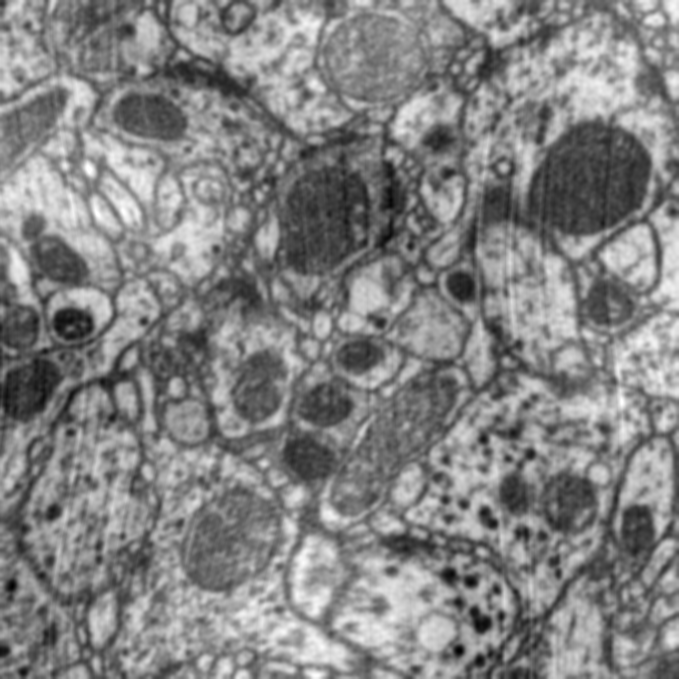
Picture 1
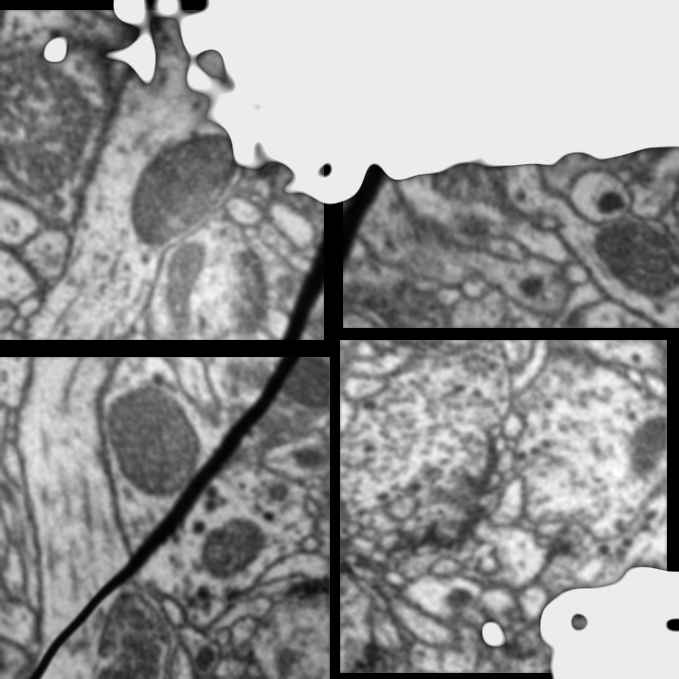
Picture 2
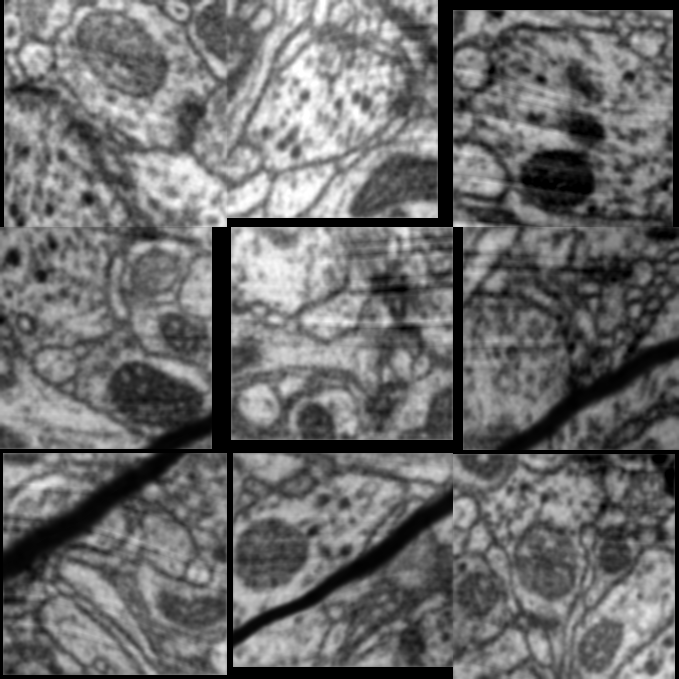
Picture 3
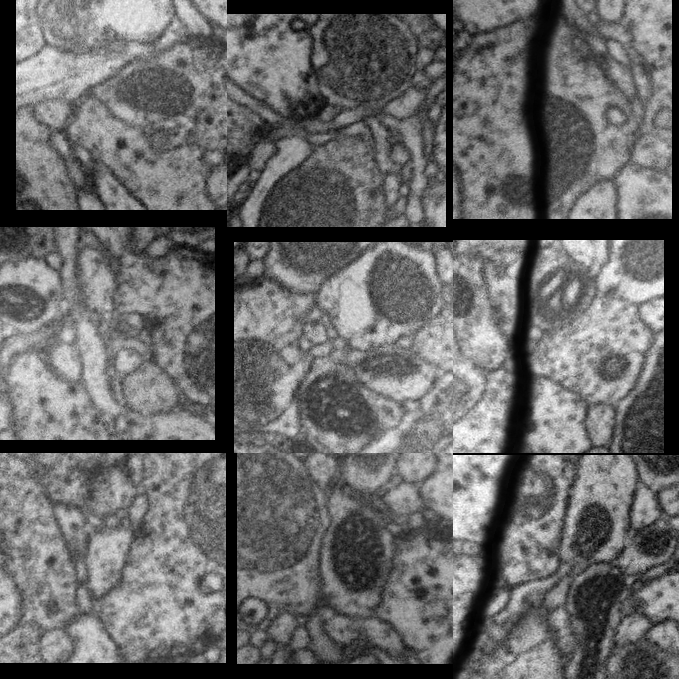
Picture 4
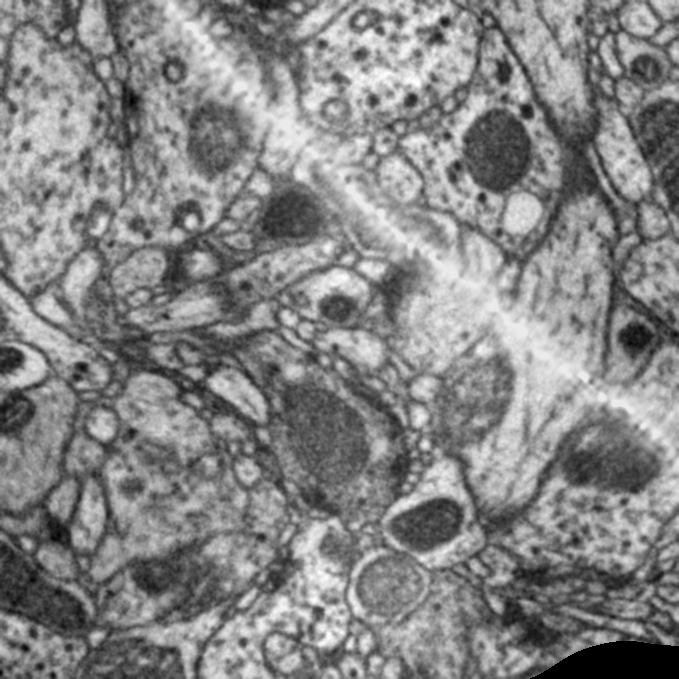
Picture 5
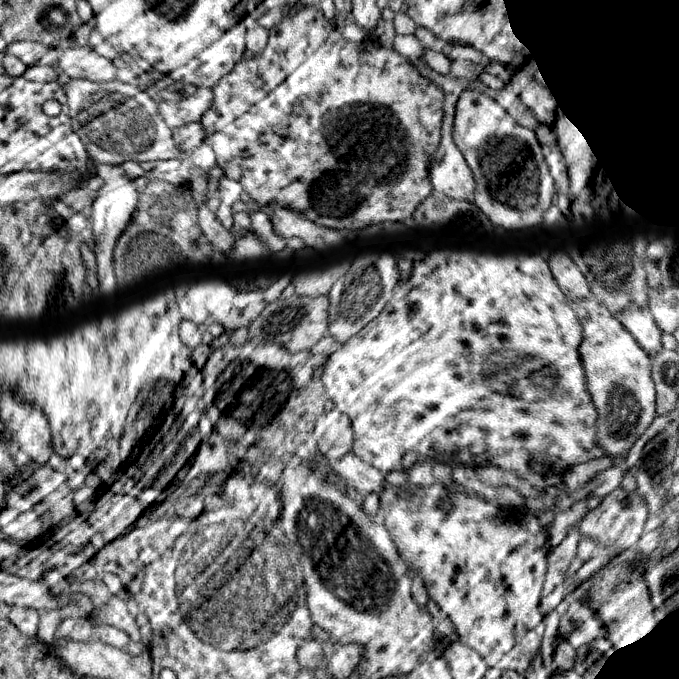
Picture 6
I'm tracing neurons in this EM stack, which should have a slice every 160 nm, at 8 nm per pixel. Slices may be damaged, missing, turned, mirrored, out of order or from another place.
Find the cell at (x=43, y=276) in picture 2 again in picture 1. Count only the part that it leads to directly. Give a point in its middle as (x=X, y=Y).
(x=610, y=306)

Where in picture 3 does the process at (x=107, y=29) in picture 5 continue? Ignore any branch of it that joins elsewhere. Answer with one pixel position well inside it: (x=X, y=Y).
(x=76, y=631)

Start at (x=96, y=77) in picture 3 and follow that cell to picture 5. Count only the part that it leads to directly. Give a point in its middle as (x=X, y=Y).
(x=663, y=275)

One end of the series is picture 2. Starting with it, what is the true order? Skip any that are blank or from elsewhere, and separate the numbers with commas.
2, 5, 1, 4, 6, 3

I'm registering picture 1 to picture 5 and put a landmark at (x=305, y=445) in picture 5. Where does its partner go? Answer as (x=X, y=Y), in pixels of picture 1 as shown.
(x=301, y=213)

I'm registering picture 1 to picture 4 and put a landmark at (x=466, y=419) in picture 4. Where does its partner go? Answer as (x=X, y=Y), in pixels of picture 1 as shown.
(x=471, y=403)

